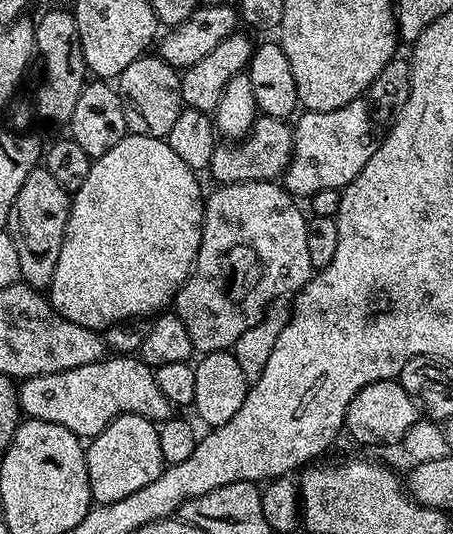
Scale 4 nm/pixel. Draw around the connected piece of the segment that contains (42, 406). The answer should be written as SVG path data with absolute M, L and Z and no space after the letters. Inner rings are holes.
M111 355L102 361L89 363L85 367L73 367L64 373L28 377L19 385L19 406L30 420L52 421L73 431L81 439L95 437L101 431L105 431L105 427L109 427L113 419L126 413L141 415L156 423L166 421L173 413L171 401L165 399L165 395L161 395L161 387L157 387L152 366L146 365L135 355Z

